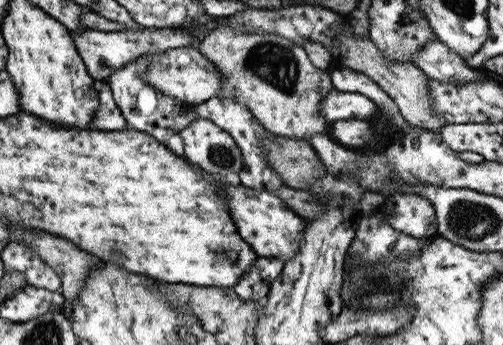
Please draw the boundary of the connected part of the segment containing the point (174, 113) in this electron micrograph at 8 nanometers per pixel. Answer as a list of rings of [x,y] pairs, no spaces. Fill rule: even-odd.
[[[164,52],[140,55],[127,65],[116,69],[106,80],[111,88],[114,104],[119,107],[121,115],[125,118],[127,129],[148,133],[157,142],[166,145],[171,136],[195,121],[198,113],[192,110],[192,106],[185,105],[169,95],[163,95],[158,89],[147,85],[144,80],[146,69],[150,66],[150,61],[156,60],[161,54]]]

